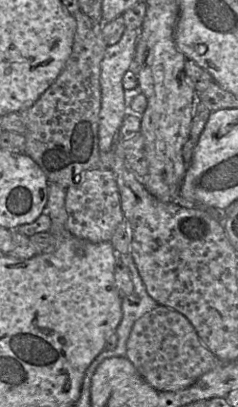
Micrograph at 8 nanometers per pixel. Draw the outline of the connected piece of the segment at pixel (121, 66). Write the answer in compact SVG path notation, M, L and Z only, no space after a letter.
M126 28L121 39L116 44L107 46L104 57L101 61L99 78L101 97L98 126L98 143L100 152L111 150L114 142L114 136L119 130L124 117L126 114L133 114L133 112L128 108L130 99L135 94L140 93L138 85L133 90L125 90L122 86L123 75L127 70L129 70L134 57L138 32L138 30Z

